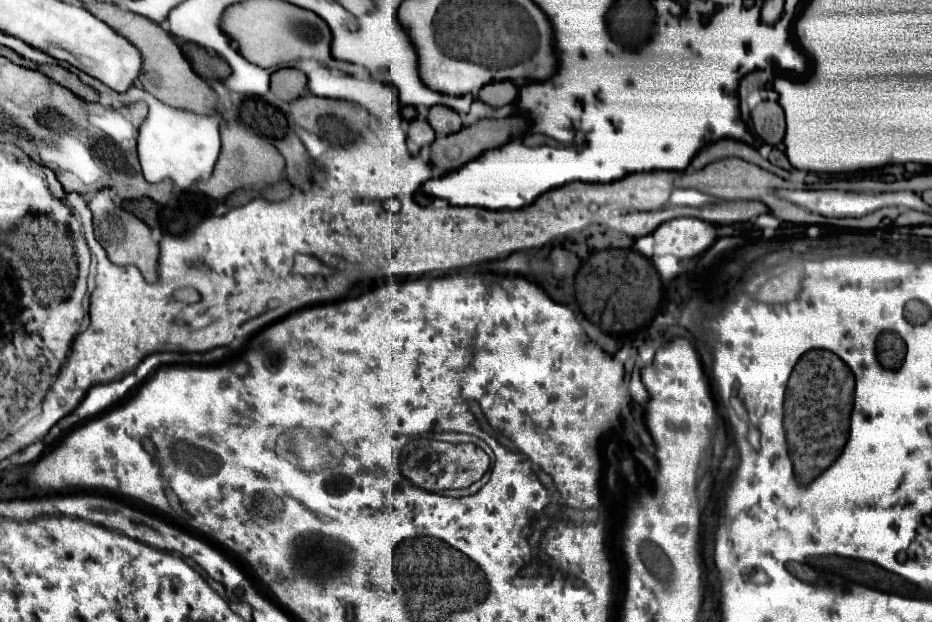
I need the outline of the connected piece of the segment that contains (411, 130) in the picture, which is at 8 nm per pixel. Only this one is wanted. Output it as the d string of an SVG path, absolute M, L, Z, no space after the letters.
M410 121L410 127L408 127L408 137L418 145L428 145L434 141L434 131L432 127L426 123L426 121Z

